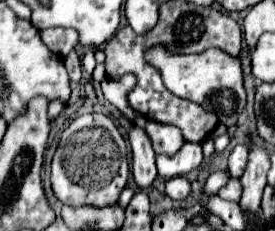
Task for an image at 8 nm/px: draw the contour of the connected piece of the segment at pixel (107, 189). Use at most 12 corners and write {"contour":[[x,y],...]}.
{"contour":[[85,113],[51,161],[55,197],[115,203],[127,145],[109,117]]}

